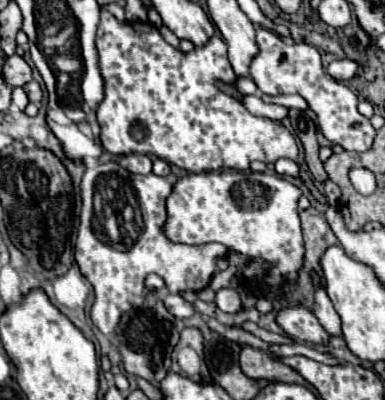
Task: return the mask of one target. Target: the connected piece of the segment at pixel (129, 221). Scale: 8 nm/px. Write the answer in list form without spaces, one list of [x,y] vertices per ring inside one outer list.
[[[97,163],[95,167],[89,167],[81,181],[81,223],[79,223],[79,235],[75,245],[75,261],[83,273],[83,277],[93,285],[95,289],[95,303],[91,307],[91,321],[95,327],[105,333],[113,335],[119,319],[125,311],[129,311],[131,301],[145,291],[145,277],[151,273],[157,273],[165,279],[165,285],[169,293],[183,293],[183,291],[201,291],[209,285],[211,275],[217,271],[215,259],[225,255],[223,245],[177,245],[171,243],[163,233],[161,225],[165,223],[165,197],[171,193],[173,183],[177,177],[173,173],[159,177],[155,173],[151,175],[133,175],[127,169],[123,169],[119,163]]]

